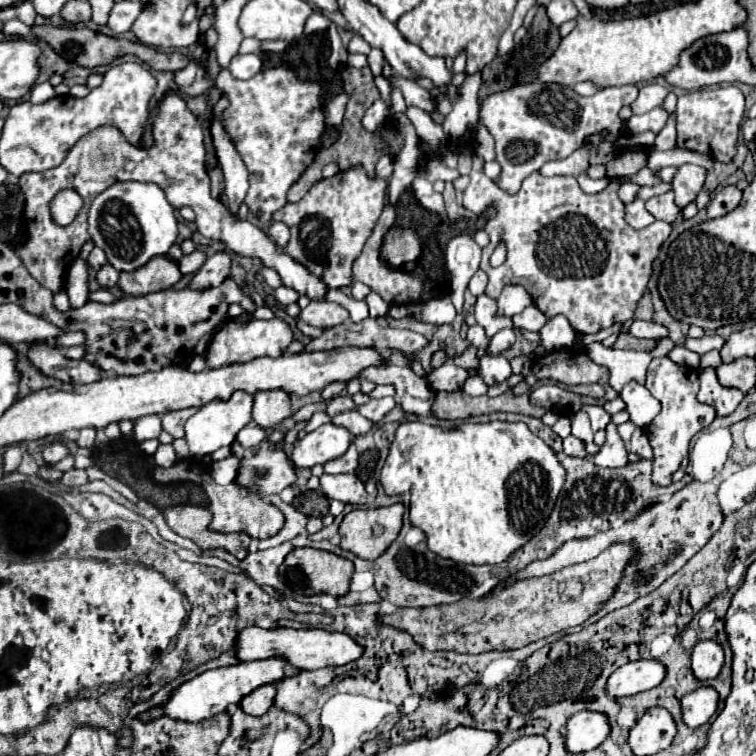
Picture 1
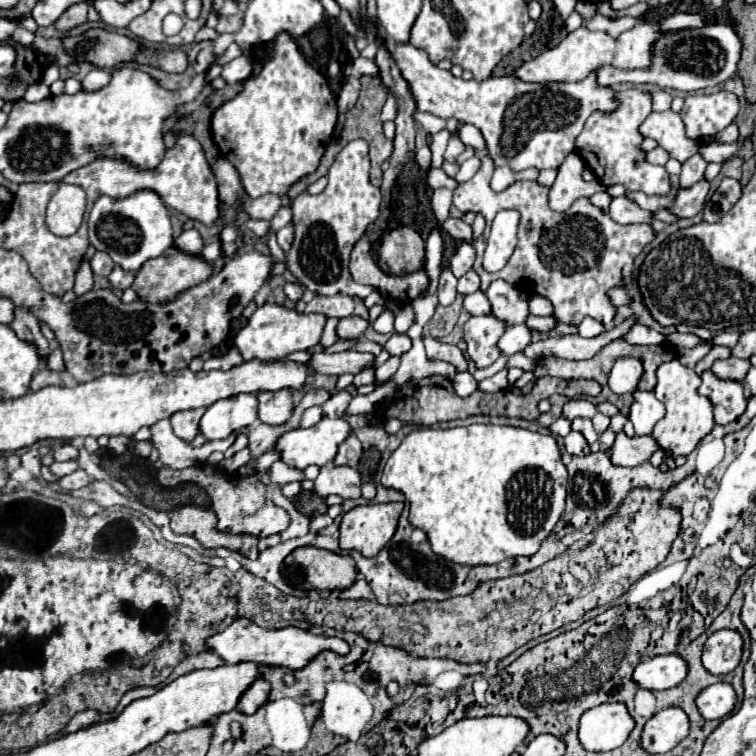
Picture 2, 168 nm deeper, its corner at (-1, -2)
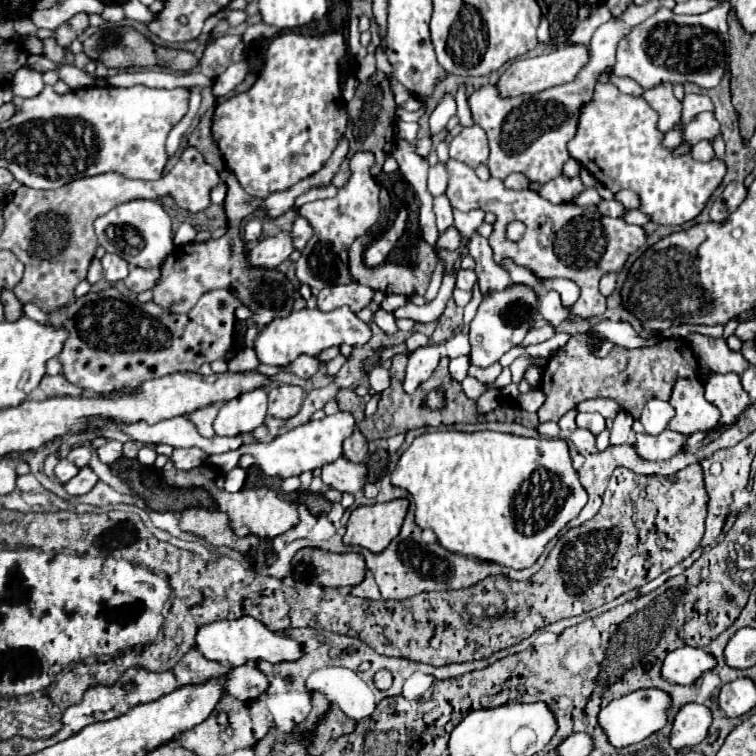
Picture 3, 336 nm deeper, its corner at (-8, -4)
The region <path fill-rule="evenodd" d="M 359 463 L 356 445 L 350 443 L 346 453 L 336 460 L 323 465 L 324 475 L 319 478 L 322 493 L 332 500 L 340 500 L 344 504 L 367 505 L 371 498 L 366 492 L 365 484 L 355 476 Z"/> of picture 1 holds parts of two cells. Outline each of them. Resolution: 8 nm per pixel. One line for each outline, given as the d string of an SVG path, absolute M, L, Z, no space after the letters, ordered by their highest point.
M350 443L350 447L346 453L336 460L330 460L323 465L323 470L326 474L348 474L355 473L356 467L359 463L359 453L357 452L356 445Z
M326 474L319 478L322 493L332 500L340 500L344 504L367 505L371 498L366 492L365 484L355 476L348 474Z

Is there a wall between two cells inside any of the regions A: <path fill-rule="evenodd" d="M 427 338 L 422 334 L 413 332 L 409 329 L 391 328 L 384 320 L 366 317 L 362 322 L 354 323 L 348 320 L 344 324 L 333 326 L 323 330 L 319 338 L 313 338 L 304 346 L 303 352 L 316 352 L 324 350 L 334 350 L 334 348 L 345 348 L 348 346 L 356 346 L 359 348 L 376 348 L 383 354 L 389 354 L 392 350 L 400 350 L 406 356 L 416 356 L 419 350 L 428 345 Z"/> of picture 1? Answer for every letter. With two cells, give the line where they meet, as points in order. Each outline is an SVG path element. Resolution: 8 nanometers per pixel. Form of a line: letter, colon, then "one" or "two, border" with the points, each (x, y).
A: one

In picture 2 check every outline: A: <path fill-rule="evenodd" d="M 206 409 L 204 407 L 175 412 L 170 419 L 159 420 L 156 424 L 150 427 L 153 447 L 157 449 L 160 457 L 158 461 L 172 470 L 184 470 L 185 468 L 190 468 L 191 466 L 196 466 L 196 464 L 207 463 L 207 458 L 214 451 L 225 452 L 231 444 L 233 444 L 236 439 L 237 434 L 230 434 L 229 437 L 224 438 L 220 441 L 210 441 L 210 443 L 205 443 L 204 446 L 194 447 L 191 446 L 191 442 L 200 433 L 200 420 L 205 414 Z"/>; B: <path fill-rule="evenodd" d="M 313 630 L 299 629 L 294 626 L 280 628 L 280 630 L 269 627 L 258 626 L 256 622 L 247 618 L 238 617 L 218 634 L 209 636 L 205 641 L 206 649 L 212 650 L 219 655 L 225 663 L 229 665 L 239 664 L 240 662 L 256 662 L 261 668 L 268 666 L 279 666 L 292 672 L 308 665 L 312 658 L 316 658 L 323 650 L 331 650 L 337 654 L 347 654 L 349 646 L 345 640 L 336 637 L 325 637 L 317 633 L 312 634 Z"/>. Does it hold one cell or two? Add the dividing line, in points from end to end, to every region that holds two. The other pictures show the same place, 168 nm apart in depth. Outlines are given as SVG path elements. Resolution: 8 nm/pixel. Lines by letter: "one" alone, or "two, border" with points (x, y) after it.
A: two, border (170, 419), (169, 423), (172, 431), (189, 443)
B: one

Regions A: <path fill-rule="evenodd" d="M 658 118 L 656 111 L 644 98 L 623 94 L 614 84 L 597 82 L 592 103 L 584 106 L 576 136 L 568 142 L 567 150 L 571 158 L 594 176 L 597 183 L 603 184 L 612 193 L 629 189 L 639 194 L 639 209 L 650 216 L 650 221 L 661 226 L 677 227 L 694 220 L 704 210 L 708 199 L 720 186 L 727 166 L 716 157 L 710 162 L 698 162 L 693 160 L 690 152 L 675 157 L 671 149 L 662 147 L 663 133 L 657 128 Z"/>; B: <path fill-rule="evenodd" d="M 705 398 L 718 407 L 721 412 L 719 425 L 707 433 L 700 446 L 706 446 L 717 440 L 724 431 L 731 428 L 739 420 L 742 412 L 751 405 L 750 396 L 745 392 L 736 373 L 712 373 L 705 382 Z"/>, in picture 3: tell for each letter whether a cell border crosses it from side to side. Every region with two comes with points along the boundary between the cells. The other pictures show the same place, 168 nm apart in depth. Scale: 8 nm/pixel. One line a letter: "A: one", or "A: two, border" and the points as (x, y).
A: one
B: one

